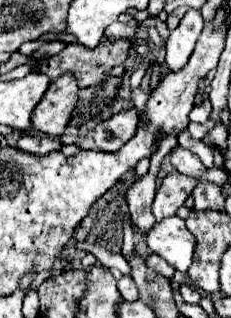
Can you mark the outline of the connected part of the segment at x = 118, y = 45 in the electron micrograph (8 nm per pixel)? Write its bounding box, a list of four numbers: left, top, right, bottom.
[36,22,136,88]

